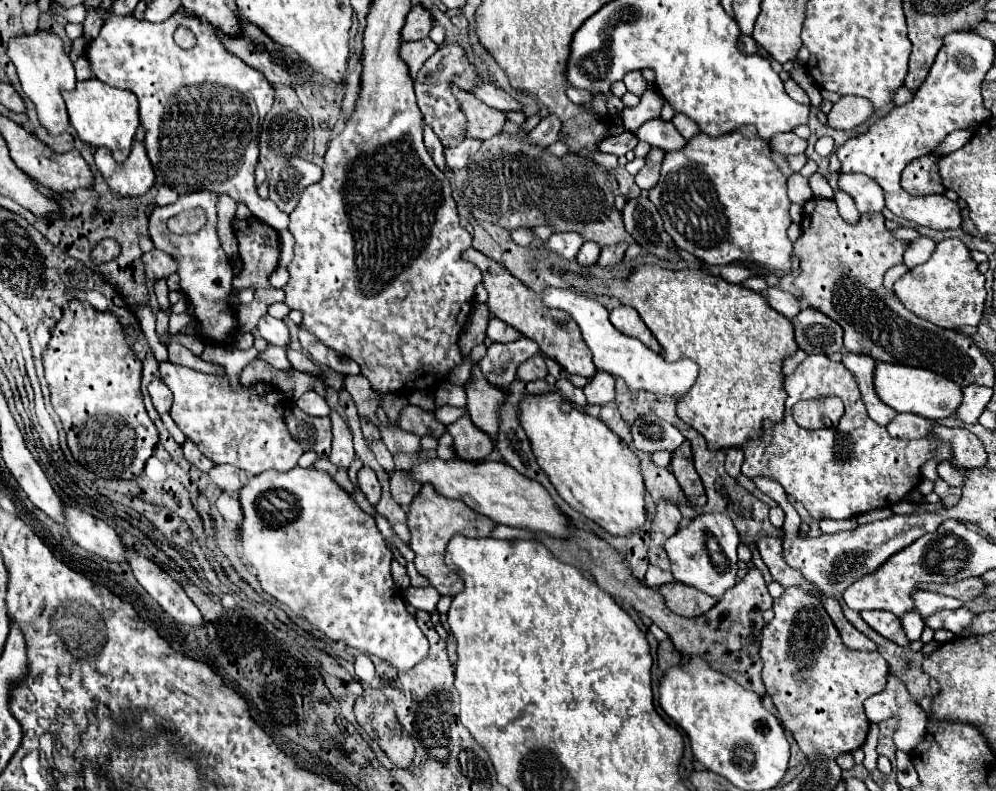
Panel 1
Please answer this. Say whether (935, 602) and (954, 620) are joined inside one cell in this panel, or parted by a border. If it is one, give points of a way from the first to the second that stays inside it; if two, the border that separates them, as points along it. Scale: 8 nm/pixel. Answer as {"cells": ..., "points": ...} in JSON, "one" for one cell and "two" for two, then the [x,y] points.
{"cells":"two","points":[[924,620],[928,620],[928,618],[931,618],[931,615],[937,614],[939,611],[957,610],[964,606]]}

